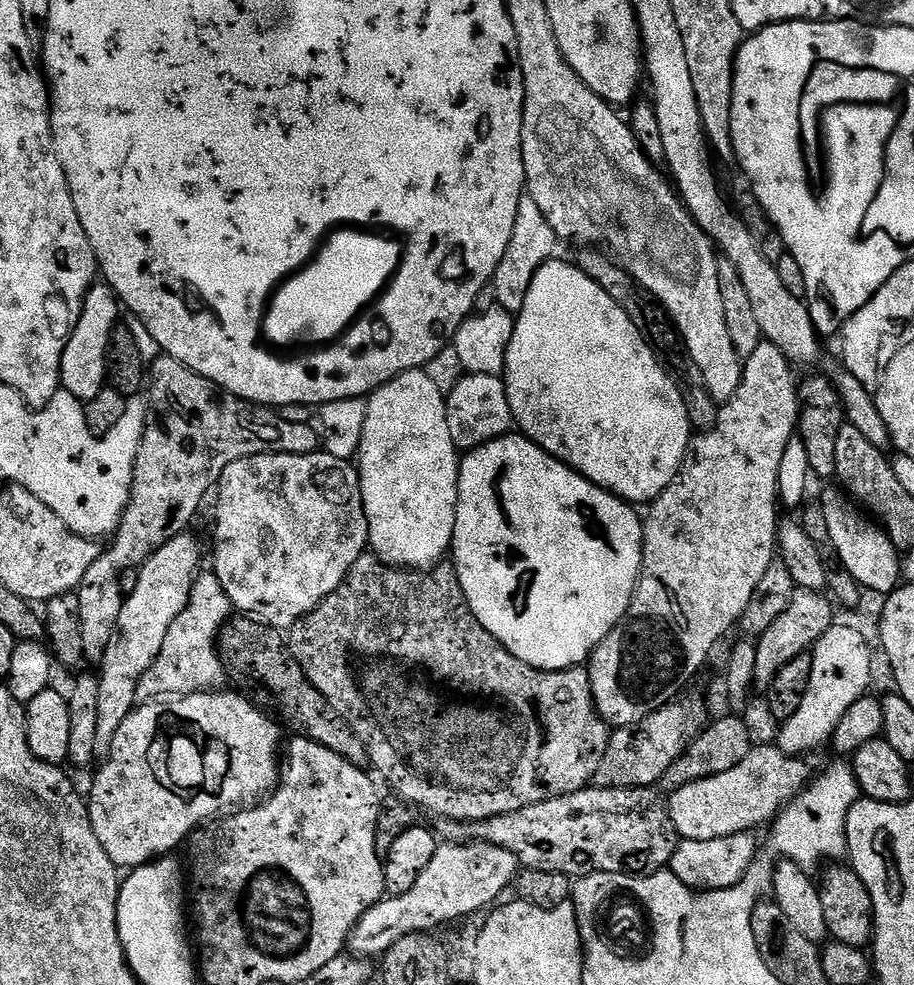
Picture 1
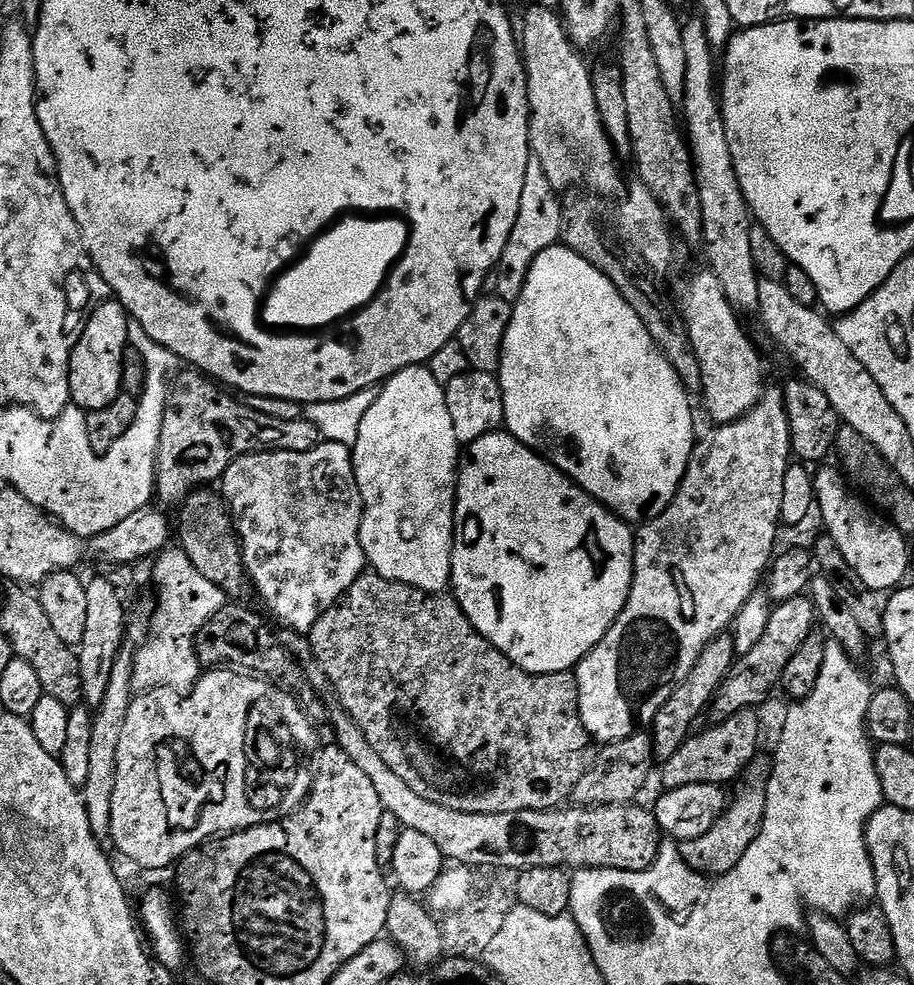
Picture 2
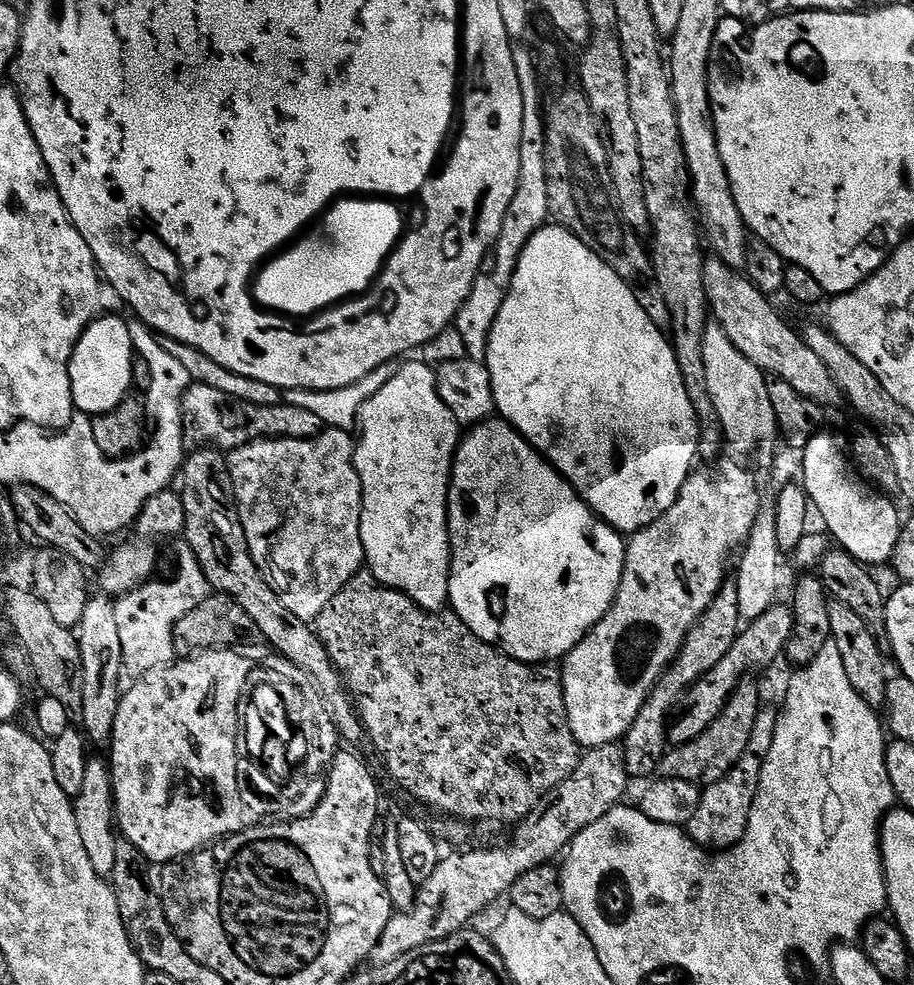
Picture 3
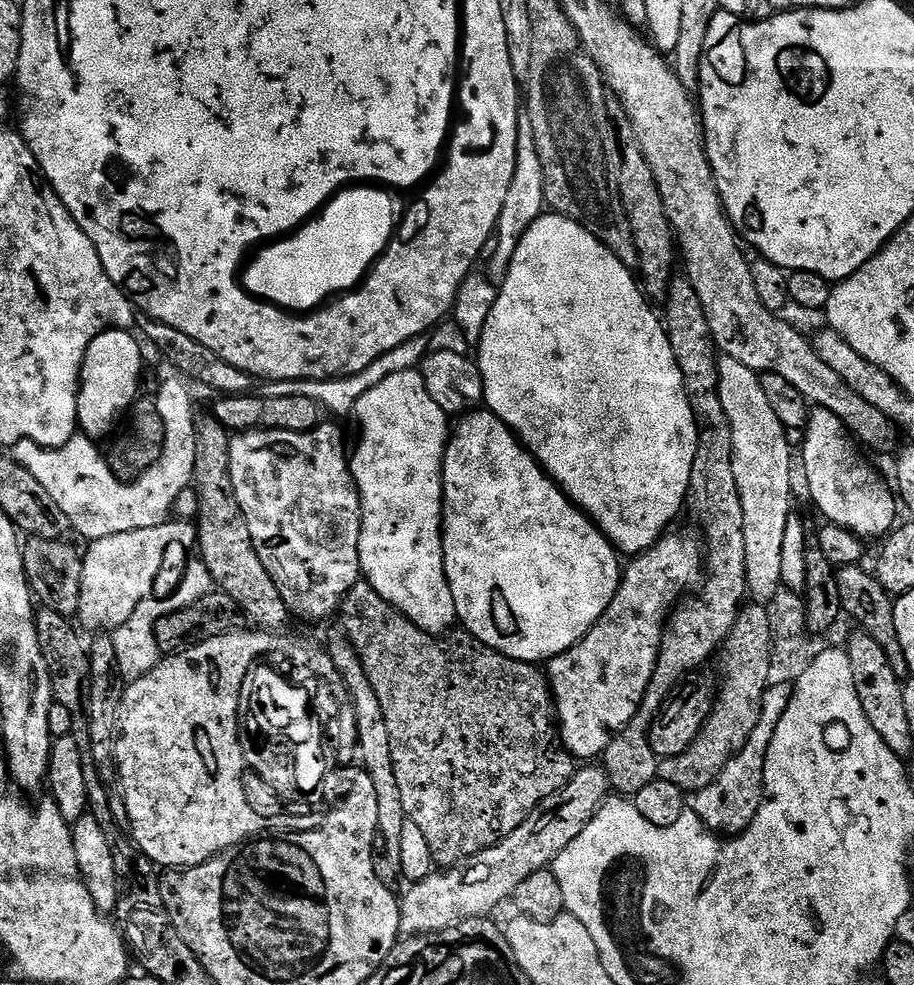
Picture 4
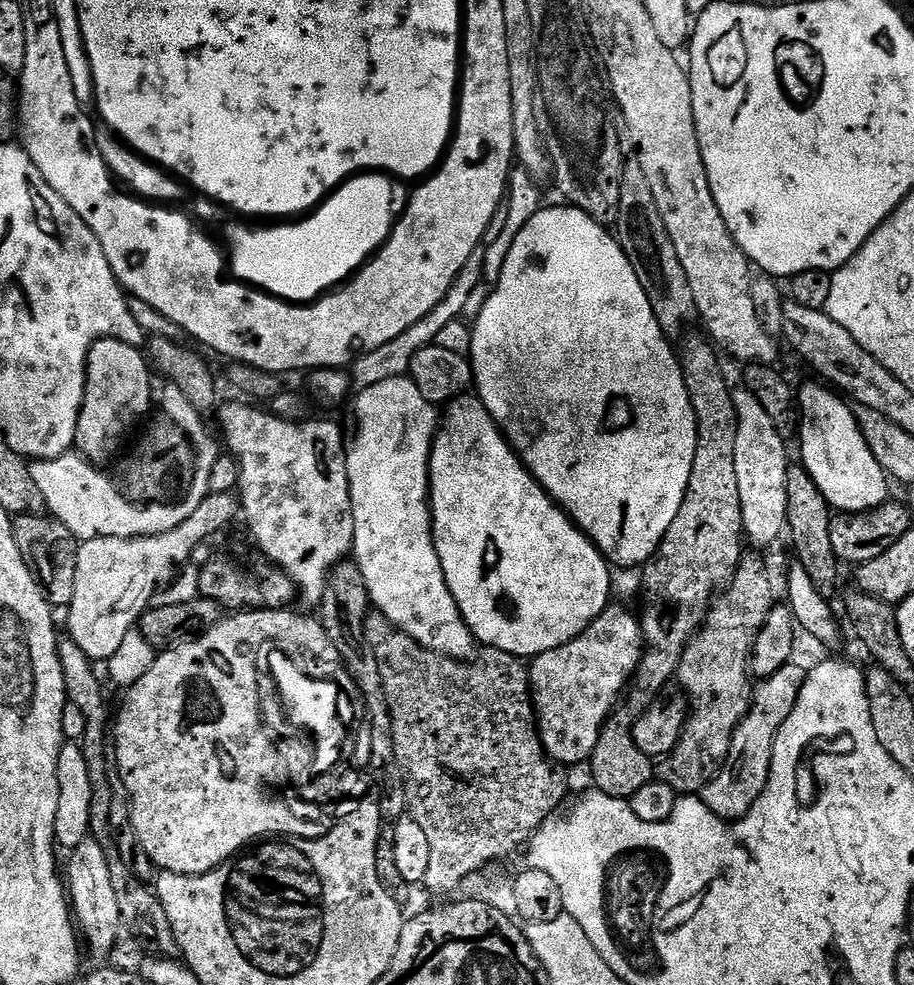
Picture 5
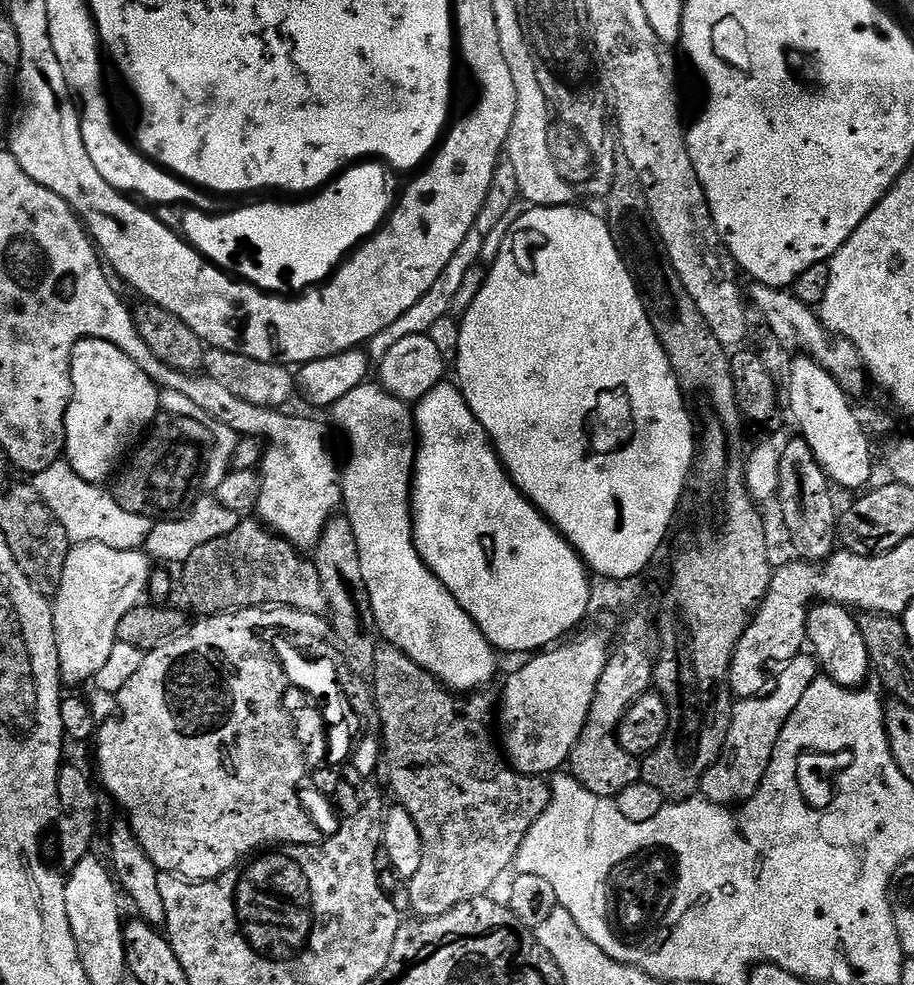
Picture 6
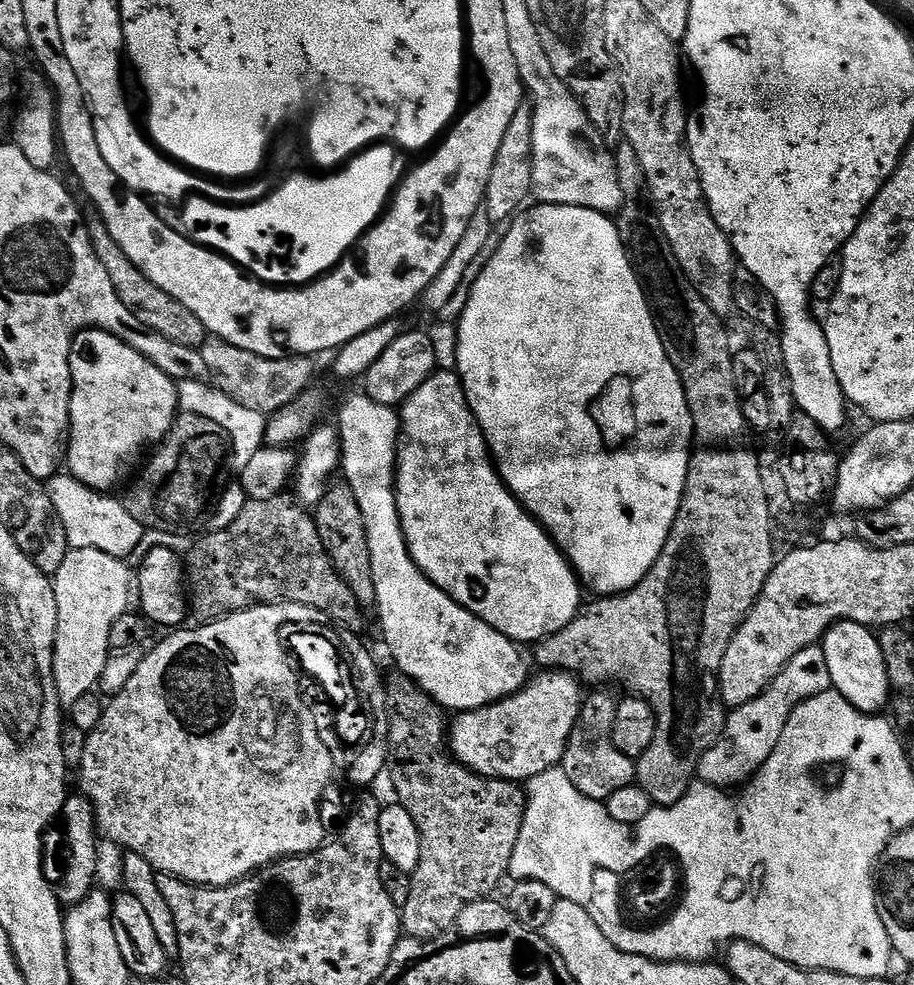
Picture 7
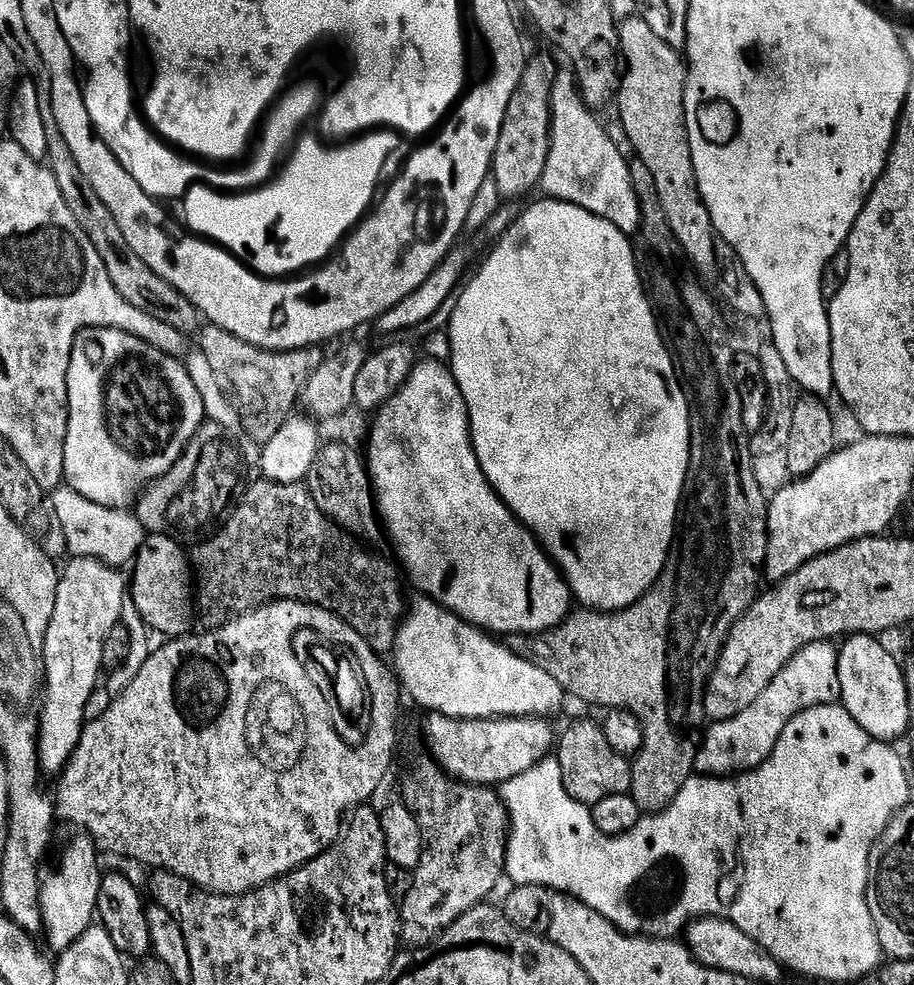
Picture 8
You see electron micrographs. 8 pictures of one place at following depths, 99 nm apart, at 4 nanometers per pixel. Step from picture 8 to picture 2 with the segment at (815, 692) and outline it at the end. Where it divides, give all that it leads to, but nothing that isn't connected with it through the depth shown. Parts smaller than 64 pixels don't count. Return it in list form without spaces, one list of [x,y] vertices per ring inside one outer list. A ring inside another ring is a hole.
[[[757,754],[742,773],[739,781],[740,789],[729,799],[727,808],[714,822],[714,826],[702,838],[687,841],[686,846],[680,848],[682,858],[692,867],[709,878],[723,876],[725,872],[734,870],[738,862],[742,862],[742,854],[750,850],[750,842],[758,838],[762,830],[762,818],[766,814],[766,790],[768,779],[772,776],[773,757],[768,754]]]

